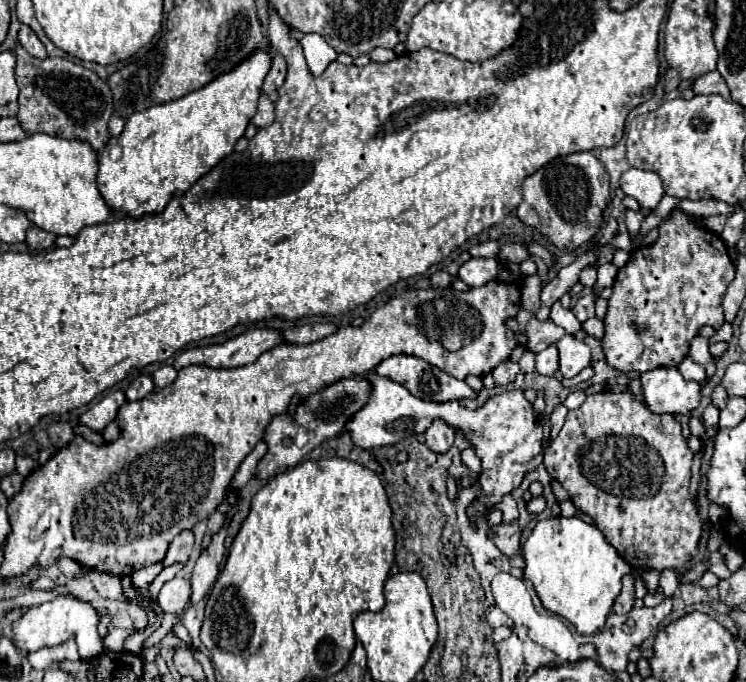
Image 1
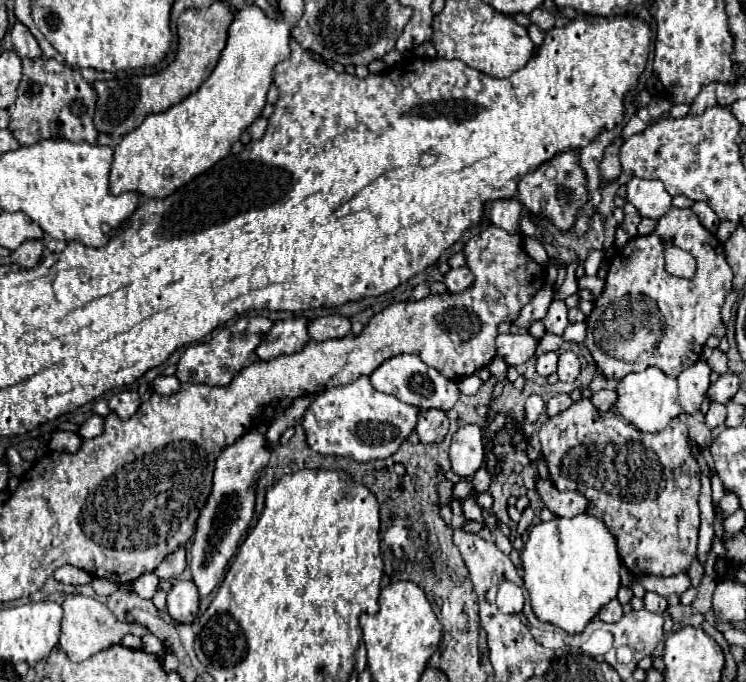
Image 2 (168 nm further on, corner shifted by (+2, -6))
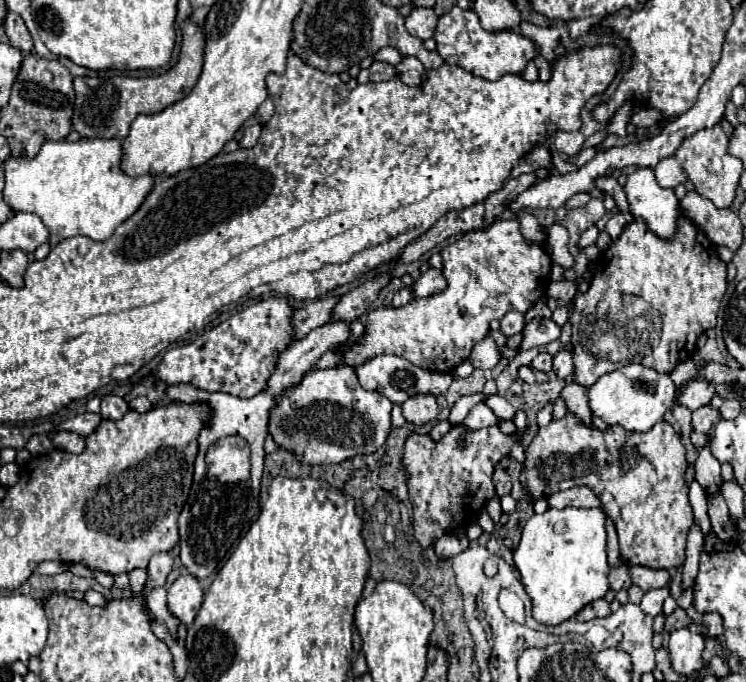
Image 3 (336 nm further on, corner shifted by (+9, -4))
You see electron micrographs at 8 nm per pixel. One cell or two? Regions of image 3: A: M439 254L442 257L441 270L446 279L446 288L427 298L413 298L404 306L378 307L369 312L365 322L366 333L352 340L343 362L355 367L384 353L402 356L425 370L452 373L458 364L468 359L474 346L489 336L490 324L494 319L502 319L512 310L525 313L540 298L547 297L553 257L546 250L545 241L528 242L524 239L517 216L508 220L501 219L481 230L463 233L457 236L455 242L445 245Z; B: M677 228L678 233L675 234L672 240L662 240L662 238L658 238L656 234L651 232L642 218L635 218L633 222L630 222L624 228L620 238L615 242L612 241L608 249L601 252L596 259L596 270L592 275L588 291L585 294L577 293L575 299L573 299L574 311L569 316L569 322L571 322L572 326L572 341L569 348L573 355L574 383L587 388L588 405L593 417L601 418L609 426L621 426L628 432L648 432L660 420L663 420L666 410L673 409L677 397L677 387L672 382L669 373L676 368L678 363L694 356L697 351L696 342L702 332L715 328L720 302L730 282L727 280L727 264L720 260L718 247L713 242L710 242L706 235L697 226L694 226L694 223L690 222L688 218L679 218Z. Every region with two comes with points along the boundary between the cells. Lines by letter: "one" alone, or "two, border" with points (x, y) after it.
A: one
B: two, border (668, 374), (659, 372), (636, 361), (631, 361), (604, 373), (587, 389)

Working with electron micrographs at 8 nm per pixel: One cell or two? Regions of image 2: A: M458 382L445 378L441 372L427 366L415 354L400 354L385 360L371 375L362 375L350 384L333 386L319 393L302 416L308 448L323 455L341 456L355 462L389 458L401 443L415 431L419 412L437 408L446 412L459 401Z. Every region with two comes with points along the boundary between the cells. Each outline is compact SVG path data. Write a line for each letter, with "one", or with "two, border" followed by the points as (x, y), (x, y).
A: two, border (370, 375), (370, 383), (378, 391), (396, 395), (402, 401), (411, 403), (420, 410)

